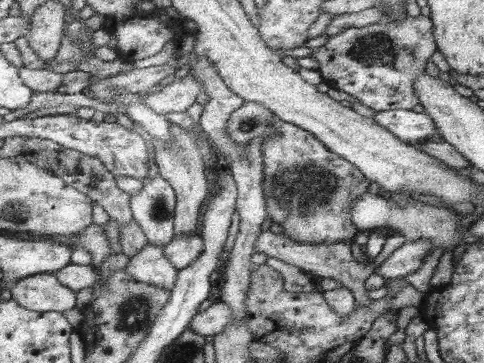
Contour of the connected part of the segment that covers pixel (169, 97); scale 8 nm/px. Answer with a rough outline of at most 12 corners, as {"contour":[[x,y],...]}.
{"contour":[[189,73],[150,91],[145,103],[163,116],[187,112],[204,90]]}

